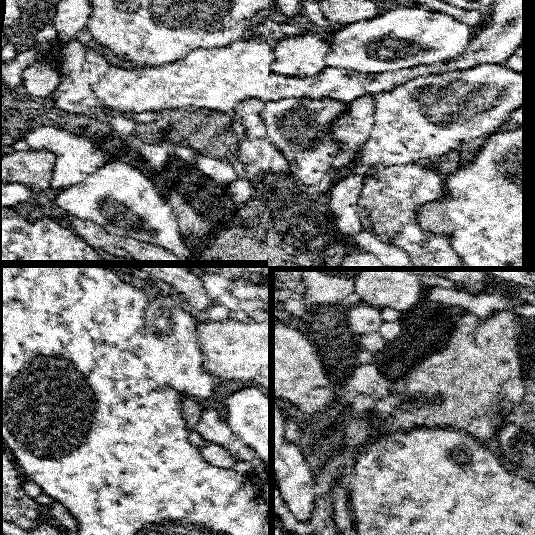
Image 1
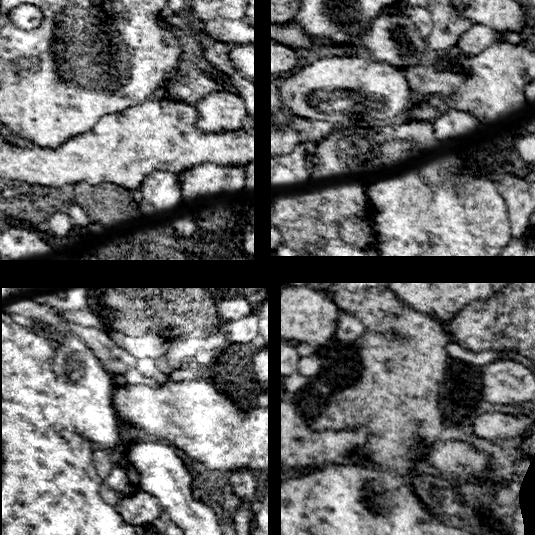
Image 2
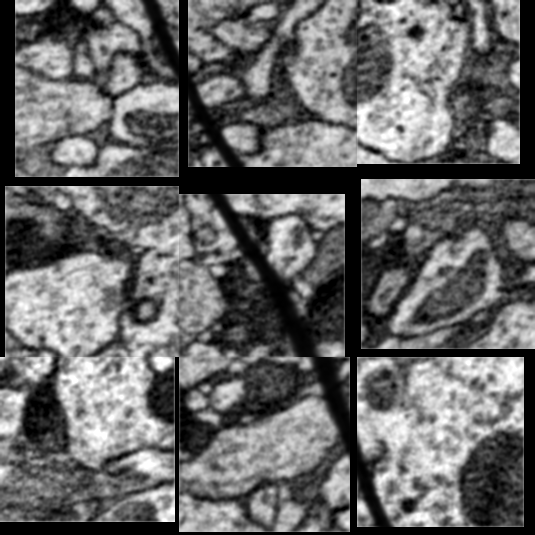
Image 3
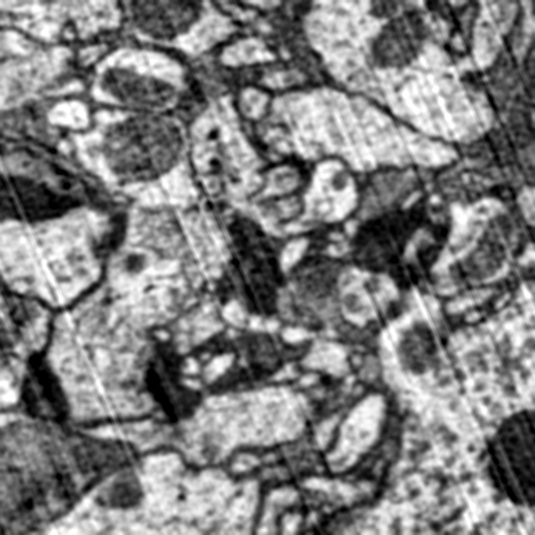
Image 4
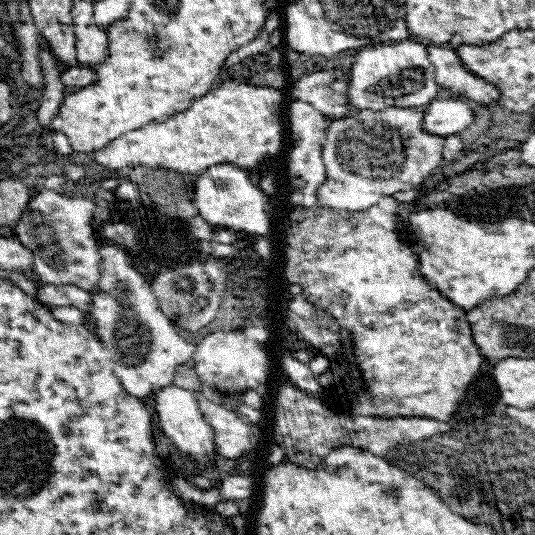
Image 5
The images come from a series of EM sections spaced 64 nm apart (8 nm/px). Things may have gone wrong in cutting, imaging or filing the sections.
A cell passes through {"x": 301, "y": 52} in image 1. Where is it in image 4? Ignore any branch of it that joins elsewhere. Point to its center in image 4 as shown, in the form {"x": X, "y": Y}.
{"x": 252, "y": 104}

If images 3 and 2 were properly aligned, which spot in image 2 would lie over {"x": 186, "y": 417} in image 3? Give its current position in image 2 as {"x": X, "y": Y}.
{"x": 321, "y": 381}

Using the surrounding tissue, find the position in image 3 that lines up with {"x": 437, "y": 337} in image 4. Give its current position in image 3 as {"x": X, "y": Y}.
{"x": 400, "y": 370}

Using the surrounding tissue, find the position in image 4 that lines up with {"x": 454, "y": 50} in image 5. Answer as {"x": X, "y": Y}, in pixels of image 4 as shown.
{"x": 70, "y": 50}

